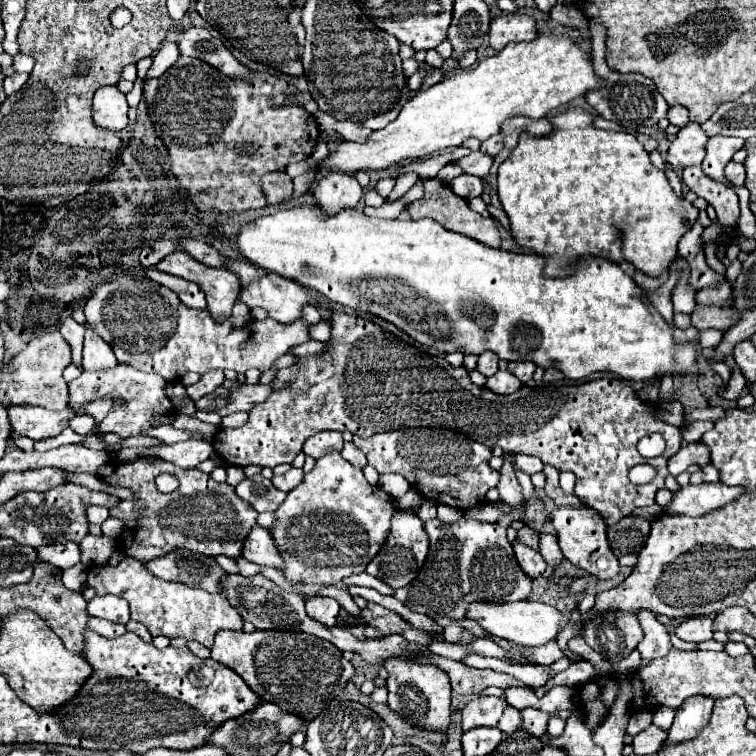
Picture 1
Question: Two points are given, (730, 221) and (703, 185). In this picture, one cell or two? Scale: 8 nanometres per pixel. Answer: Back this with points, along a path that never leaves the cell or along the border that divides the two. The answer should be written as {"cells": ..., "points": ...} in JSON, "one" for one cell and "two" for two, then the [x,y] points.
{"cells":"one","points":[[721,210],[708,196]]}

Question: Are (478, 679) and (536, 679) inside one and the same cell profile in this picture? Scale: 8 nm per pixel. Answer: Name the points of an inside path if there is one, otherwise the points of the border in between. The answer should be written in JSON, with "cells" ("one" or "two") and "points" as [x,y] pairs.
{"cells":"two","points":[[463,661],[463,664],[473,668],[489,669],[501,674],[508,674],[515,680],[525,684],[525,686]]}

